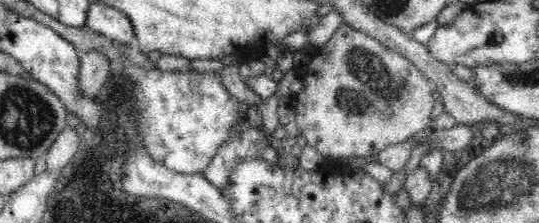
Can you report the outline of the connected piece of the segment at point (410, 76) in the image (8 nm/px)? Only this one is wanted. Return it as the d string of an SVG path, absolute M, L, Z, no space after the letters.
M345 23L333 32L325 45L319 47L318 58L313 59L317 67L315 72L298 71L305 88L292 98L291 105L306 143L315 147L325 159L377 155L385 147L408 141L432 127L434 89L428 77L409 58Z

